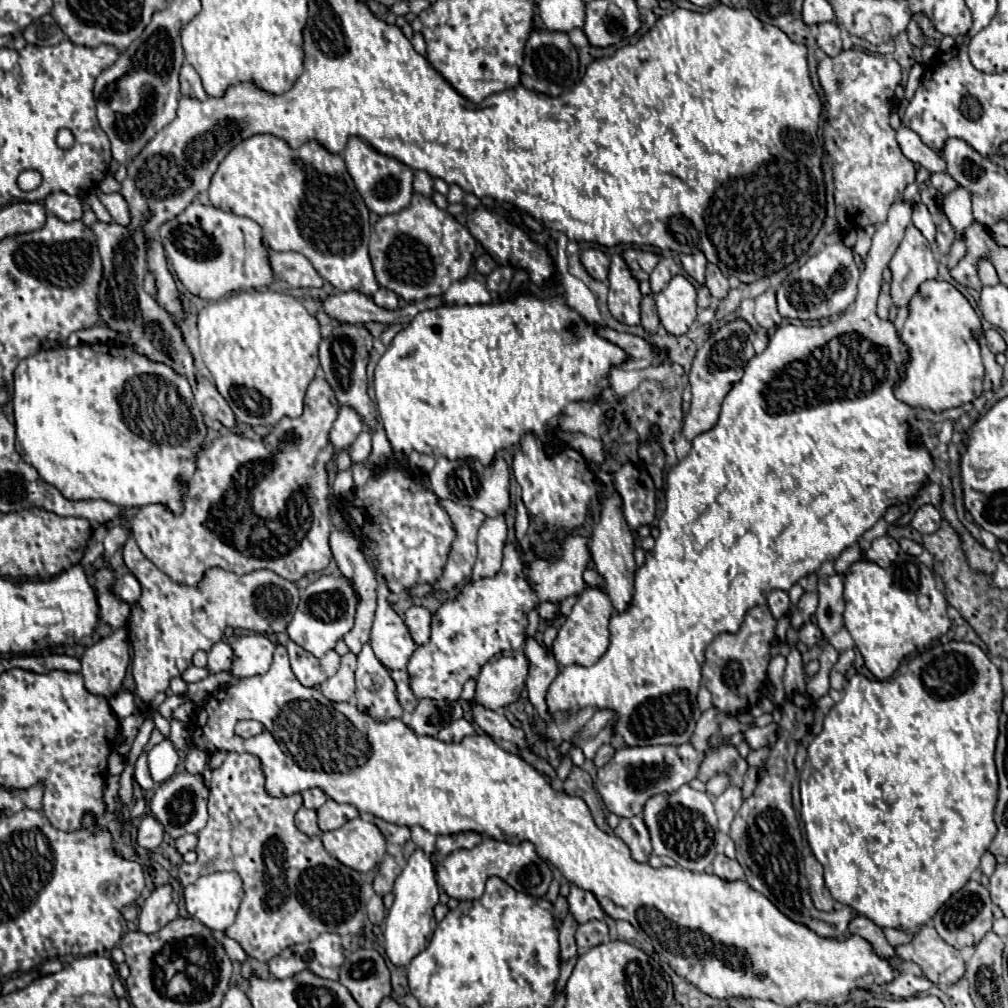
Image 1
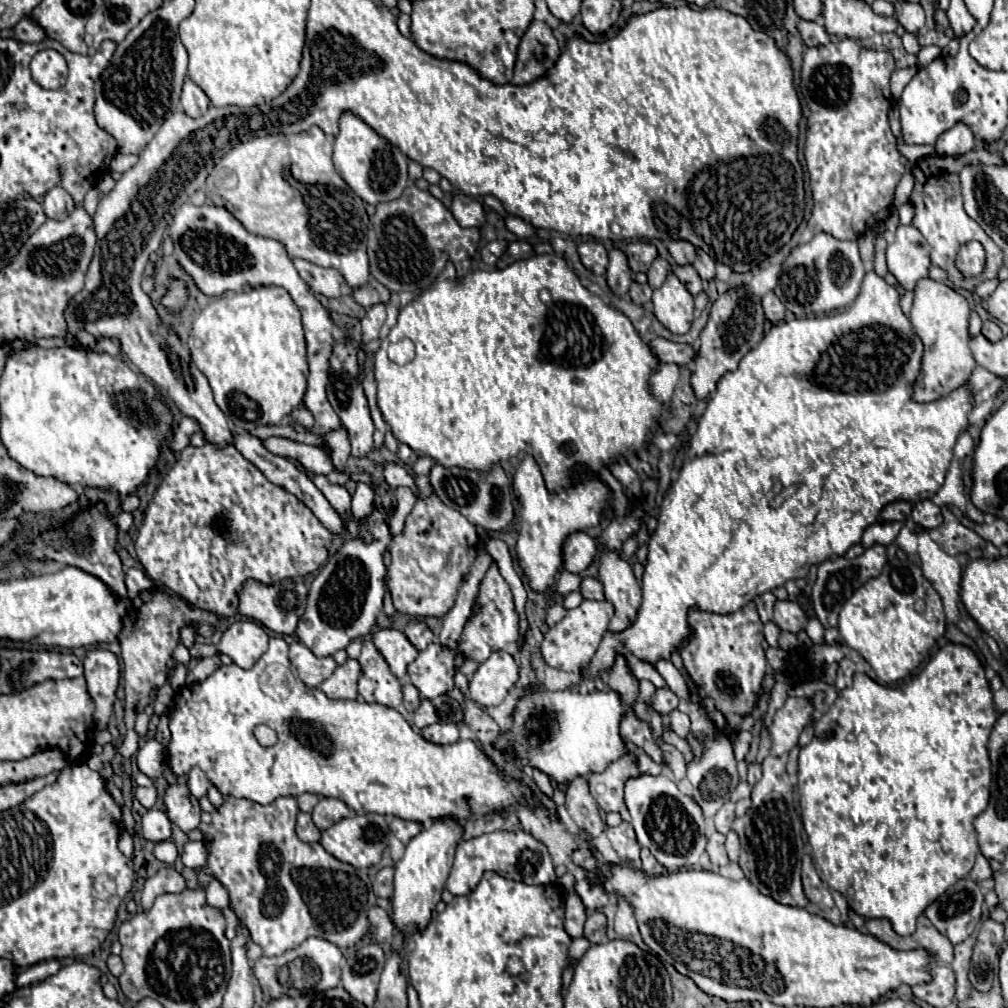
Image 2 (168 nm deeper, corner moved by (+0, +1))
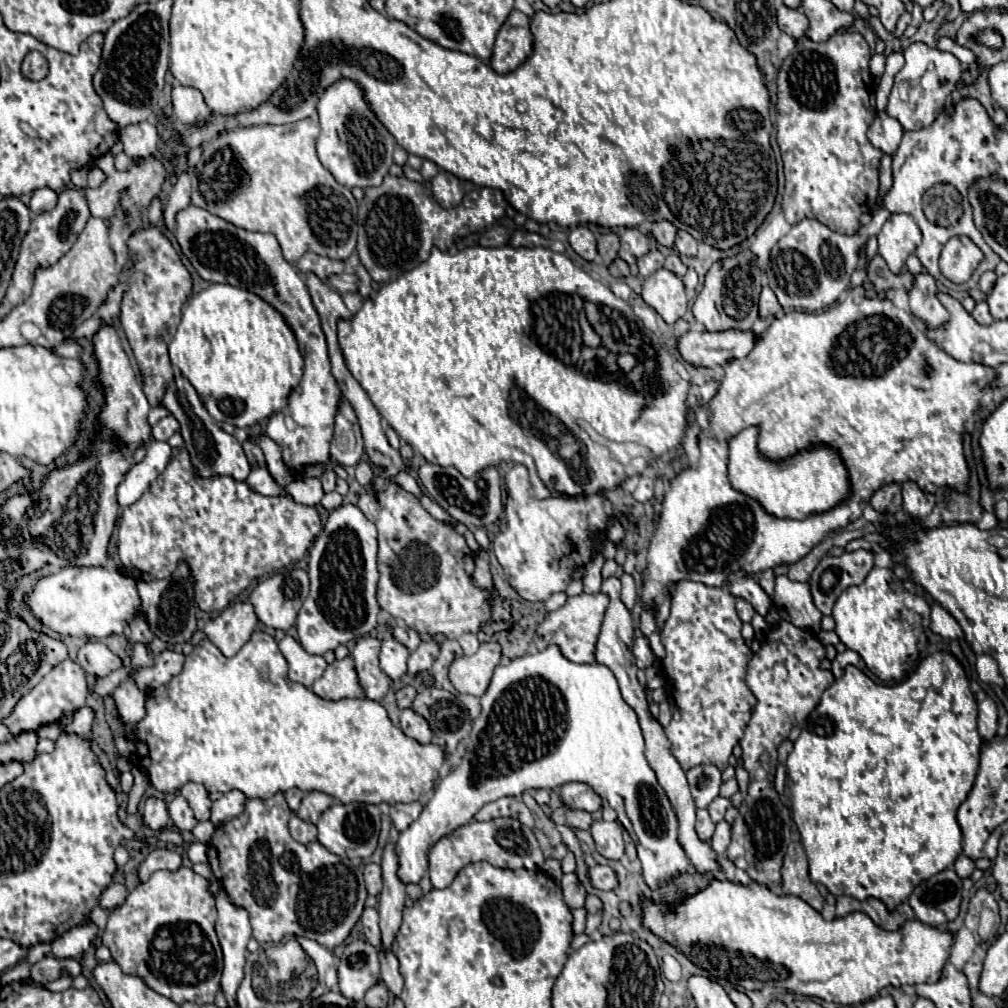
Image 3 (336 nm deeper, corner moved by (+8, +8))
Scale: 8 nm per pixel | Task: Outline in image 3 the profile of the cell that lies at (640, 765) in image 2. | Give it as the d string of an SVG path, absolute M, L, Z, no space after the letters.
M583 782L565 784L559 794L561 794L563 804L567 804L571 808L581 808L587 812L595 812L603 804L603 798L589 784L583 784Z

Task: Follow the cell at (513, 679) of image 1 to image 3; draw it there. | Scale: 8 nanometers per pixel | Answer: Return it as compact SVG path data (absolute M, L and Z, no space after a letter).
M485 642L473 656L457 658L449 668L449 678L457 692L483 696L501 656L497 642Z

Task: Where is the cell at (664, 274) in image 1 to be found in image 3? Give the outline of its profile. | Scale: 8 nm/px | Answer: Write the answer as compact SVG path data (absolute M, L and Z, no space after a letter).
M653 250L653 252L645 254L645 256L641 256L637 260L637 266L639 266L639 274L643 278L647 278L647 276L651 276L655 270L659 270L663 266L663 254L657 252L657 250Z

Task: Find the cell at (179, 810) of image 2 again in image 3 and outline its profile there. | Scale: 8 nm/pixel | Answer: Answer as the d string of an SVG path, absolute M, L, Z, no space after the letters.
M175 794L169 804L167 804L167 810L169 810L169 816L171 816L171 822L179 828L179 830L193 830L193 826L197 824L187 800L181 796L181 794Z

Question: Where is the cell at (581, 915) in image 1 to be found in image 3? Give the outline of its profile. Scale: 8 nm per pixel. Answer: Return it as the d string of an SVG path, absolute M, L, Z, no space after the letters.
M597 864L597 866L589 868L589 880L599 890L613 890L617 886L615 872L609 866L599 866Z

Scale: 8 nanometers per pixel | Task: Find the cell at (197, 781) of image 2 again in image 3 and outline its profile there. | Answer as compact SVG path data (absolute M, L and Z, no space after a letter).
M187 782L181 786L181 796L189 802L191 810L195 812L195 818L199 822L203 820L209 820L209 814L211 814L211 800L209 800L209 794L207 790L203 788L203 784L197 784L197 782Z

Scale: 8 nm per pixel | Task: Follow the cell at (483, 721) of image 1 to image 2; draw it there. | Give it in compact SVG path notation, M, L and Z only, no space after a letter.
M535 771L535 773L533 773L533 779L535 779L535 783L537 783L539 791L551 799L551 797L553 797L553 787L551 787L549 777L547 777L547 775L543 775L541 771Z

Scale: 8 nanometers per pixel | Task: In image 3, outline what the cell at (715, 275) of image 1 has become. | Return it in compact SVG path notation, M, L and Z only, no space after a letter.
M679 232L677 234L675 248L683 256L697 256L697 240L691 234L687 234L687 232Z

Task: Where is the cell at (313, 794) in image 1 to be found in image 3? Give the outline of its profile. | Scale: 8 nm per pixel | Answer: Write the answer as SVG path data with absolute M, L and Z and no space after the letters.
M291 788L291 790L285 792L285 800L287 800L287 804L289 804L289 808L291 808L293 812L299 810L299 804L301 804L303 796L305 796L305 794L303 794L301 790L297 790L297 788Z

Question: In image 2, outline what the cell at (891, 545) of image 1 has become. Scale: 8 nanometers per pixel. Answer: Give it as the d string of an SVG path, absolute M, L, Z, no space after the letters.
M873 545L873 547L865 549L865 553L855 557L855 559L833 557L833 559L827 559L825 563L819 565L817 581L815 581L813 591L811 591L811 599L813 599L813 609L817 611L817 617L819 617L819 621L825 629L837 625L837 617L839 617L839 611L841 611L843 603L851 597L851 593L855 589L859 589L863 583L867 583L867 579L873 579L875 575L879 575L885 563L887 563L885 547L883 545Z

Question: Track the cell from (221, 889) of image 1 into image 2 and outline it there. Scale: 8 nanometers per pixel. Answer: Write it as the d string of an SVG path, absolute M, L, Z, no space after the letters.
M211 879L207 885L203 885L205 891L207 891L207 903L217 907L217 909L225 909L229 905L229 899L227 899L227 889L217 881L217 879Z

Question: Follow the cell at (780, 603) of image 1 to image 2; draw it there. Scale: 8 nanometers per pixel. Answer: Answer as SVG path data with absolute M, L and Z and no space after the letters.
M763 593L763 595L759 595L759 603L757 603L757 599L755 599L757 613L759 613L759 617L761 617L761 621L763 621L763 623L771 621L775 601L777 601L777 599L775 599L775 595L773 595L773 593Z

